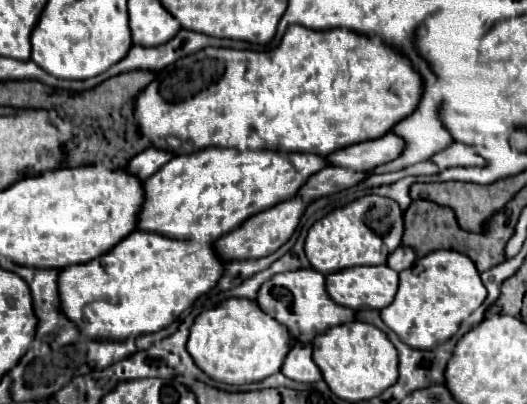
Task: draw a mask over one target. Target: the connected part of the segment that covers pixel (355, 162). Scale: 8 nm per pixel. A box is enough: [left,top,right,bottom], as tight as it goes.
[326,134,402,170]

